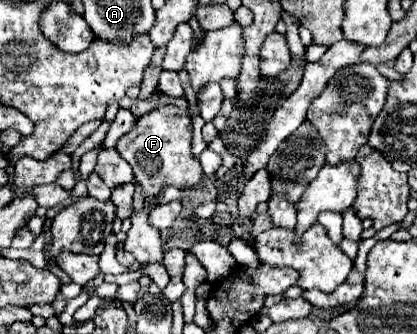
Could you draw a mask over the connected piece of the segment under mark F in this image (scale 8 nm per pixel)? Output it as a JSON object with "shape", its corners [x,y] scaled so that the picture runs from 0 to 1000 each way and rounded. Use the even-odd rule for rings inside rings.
{"shape":[[[420,311],[381,317],[376,329],[338,347],[314,395],[305,395],[285,431],[281,455],[314,491],[324,545],[333,545],[353,587],[372,587],[391,557],[463,563],[482,527],[482,491],[458,461],[458,341],[448,323]]]}

